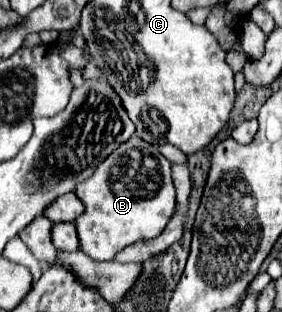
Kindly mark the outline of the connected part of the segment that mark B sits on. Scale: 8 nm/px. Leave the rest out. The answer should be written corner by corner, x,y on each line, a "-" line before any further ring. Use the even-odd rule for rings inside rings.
137,135
119,145
93,177
77,185
75,193
85,205
85,213
75,221
81,251
95,261
111,261
127,245
157,237
171,221
175,207
171,163
159,153
157,145
145,143

